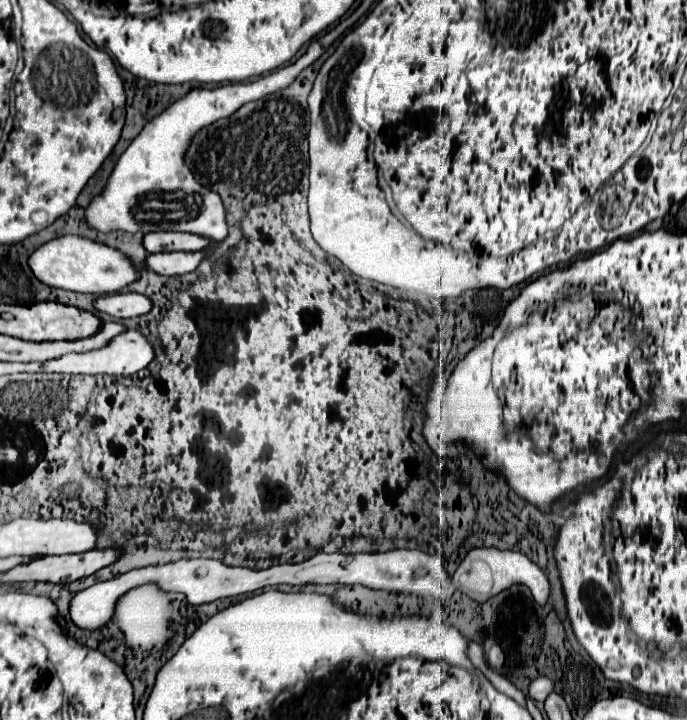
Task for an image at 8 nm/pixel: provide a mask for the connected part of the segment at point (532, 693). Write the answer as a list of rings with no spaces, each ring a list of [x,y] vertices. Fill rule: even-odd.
[[[544,676],[532,680],[530,686],[528,686],[528,696],[530,696],[534,702],[544,702],[544,698],[546,698],[550,692],[552,692],[552,682],[550,682],[548,678],[544,678]]]

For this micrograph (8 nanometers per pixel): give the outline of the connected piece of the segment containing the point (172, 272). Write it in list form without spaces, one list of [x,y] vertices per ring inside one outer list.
[[[204,250],[202,252],[164,252],[164,254],[148,254],[146,256],[146,268],[154,274],[160,276],[180,276],[186,272],[196,270],[196,266],[200,264],[200,260],[204,258]]]

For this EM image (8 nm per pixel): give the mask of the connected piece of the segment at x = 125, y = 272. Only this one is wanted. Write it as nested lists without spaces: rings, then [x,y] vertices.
[[[70,234],[40,246],[28,258],[28,266],[36,274],[36,278],[40,278],[40,282],[44,282],[46,286],[56,286],[72,292],[90,292],[90,294],[110,294],[128,286],[138,278],[136,268],[122,252],[104,246],[100,242]]]

